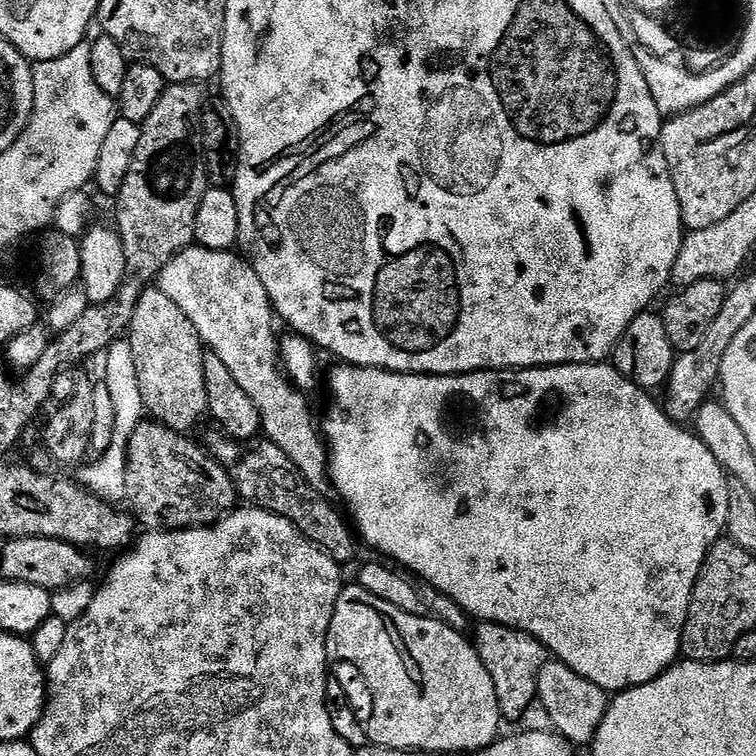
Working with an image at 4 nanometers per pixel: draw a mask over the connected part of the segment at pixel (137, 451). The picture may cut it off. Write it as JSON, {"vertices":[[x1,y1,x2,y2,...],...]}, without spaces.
{"vertices":[[142,422,128,439,126,504,145,529,202,528,237,507,236,487,226,470,188,439,192,438,155,422]]}

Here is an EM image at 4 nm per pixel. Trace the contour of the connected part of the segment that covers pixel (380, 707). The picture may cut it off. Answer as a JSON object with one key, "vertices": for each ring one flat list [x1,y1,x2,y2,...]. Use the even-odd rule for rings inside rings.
{"vertices":[[352,582,349,588,348,585,341,587,338,602,334,606,334,618,330,618,326,650,329,661,345,660,346,663,353,664,360,671,360,676,364,679,369,694,372,695,372,717,367,717,366,720,368,739,371,743,383,748,402,750,406,754,412,754,412,752,468,752,468,754,474,754,498,739,501,735,500,724,502,725,498,694,494,694,494,682,490,682,490,674,486,670,482,658,476,653,475,643,469,637,467,640,464,635,463,631,451,628,443,620,433,618,431,615,406,614,402,610,398,610,398,606,390,606,390,602,382,602,382,598,370,594,370,590,366,590,358,582]]}

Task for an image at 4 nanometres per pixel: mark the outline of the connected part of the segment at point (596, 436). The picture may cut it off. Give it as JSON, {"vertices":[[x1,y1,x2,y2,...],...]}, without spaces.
{"vertices":[[341,363,340,368,332,372,328,380,328,388,332,391,332,404,328,408,328,417,322,423,322,432,326,437,326,447,330,453,330,480,331,483,342,492,346,503,352,507,350,520,358,533,359,539,364,540,376,552,381,552,389,561,395,562,401,569,407,570,413,577,421,576,430,587,439,595,449,596,456,605,469,617,486,624,501,624,518,629,519,632,530,634,542,642,549,653,559,663,570,666,574,674,582,674,594,686,609,694,625,692,628,688,637,688,654,678,658,678,663,672,677,663,681,655,680,643,682,642,682,630,686,626,686,618,692,601,692,591,696,585,698,574,702,570,702,562,706,562,706,554,716,541,725,535,730,514,730,490,728,489,729,475,723,466,710,454,708,447,702,443,695,431,686,429,677,421,669,418,667,411,660,408,651,400,649,393,643,388,634,386,611,363,598,364,557,364,551,368,502,368,491,372,463,372,457,376,425,376,423,372,386,372,379,368,360,368,356,364]]}

